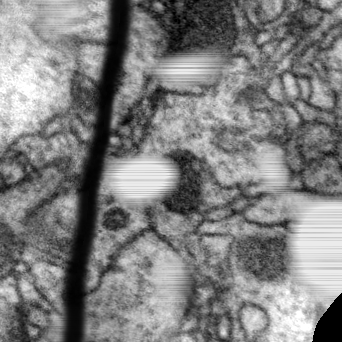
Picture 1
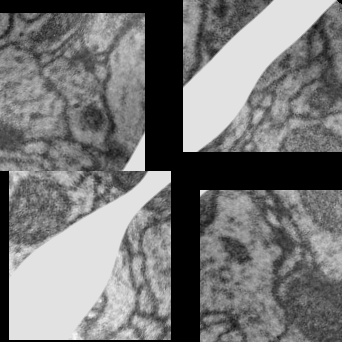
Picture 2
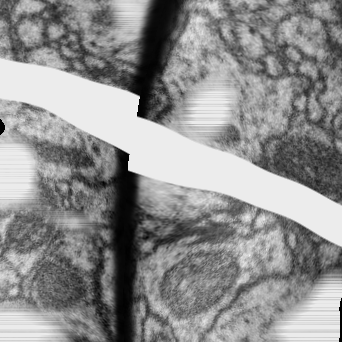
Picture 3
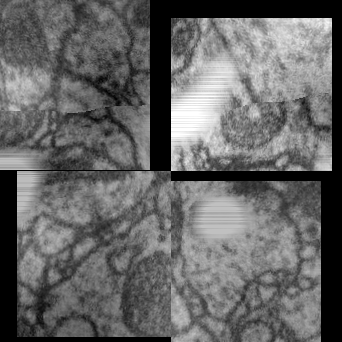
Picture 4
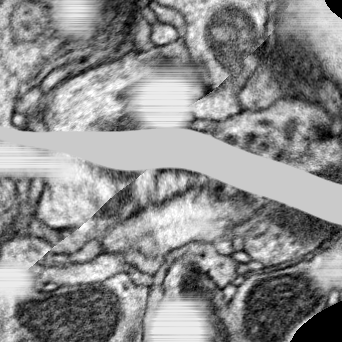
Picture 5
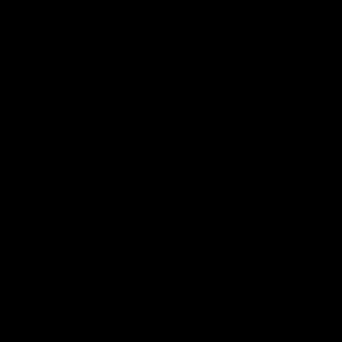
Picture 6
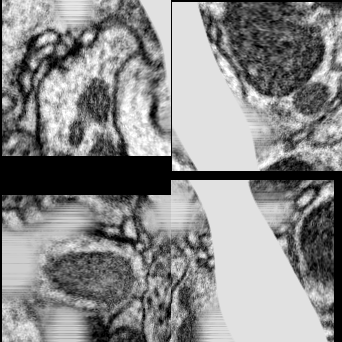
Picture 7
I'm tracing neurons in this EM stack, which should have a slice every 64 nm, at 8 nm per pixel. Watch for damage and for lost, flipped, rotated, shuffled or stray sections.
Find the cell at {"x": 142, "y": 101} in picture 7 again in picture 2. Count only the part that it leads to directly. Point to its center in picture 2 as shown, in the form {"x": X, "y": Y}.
{"x": 130, "y": 97}

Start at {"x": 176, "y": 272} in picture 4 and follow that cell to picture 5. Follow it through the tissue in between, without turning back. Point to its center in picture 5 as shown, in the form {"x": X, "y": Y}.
{"x": 93, "y": 247}

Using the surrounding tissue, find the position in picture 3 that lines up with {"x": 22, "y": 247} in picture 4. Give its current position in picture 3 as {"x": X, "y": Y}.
{"x": 21, "y": 51}

